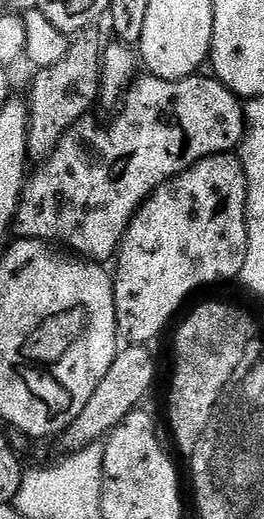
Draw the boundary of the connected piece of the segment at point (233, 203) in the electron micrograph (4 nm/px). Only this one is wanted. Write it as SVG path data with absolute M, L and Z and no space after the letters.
M219 155L217 157L206 157L193 165L185 173L172 181L161 185L150 194L148 200L142 208L134 214L134 220L130 223L130 228L126 230L126 236L122 239L122 244L116 254L118 270L113 270L114 279L114 302L116 303L116 319L118 320L118 331L123 342L131 346L149 346L149 341L153 337L158 337L162 333L162 328L174 317L174 312L186 301L189 293L194 293L197 289L202 289L205 285L214 285L217 281L230 281L241 274L244 267L244 259L248 251L248 227L246 226L246 172L242 170L241 160L234 155Z

